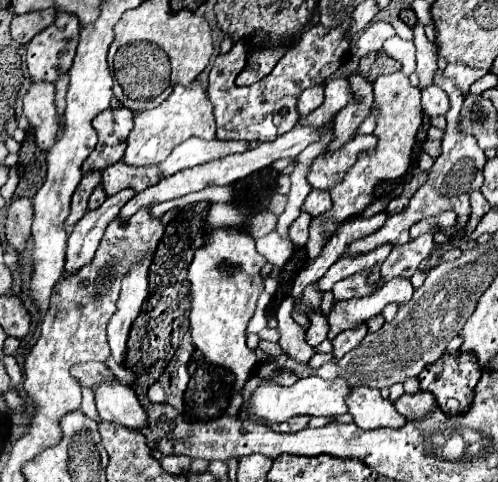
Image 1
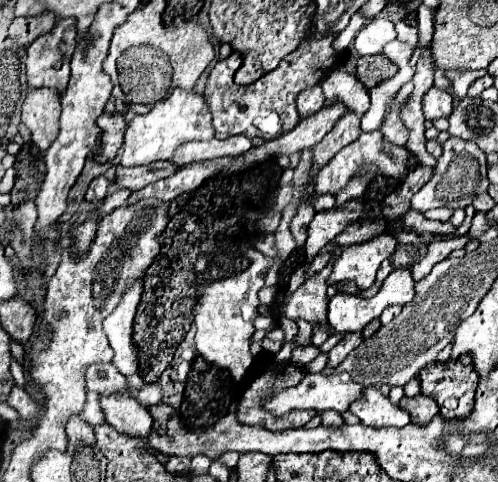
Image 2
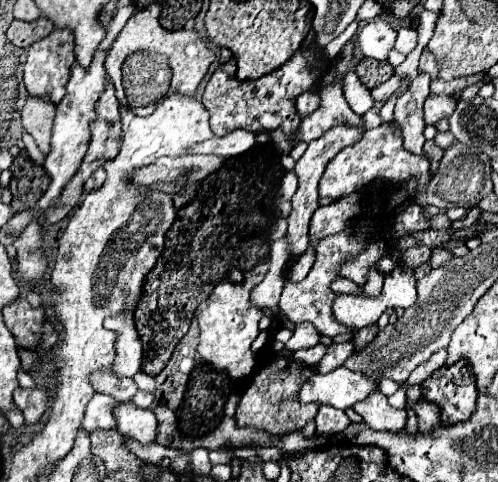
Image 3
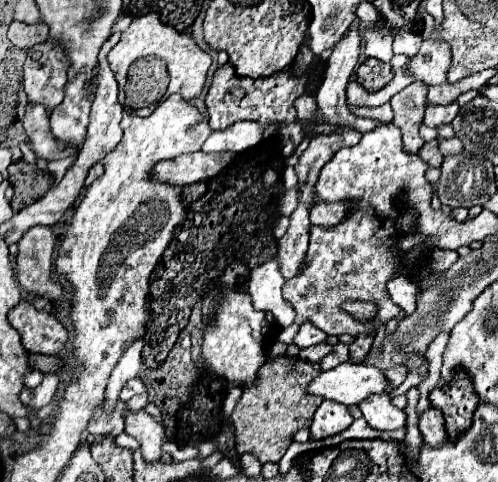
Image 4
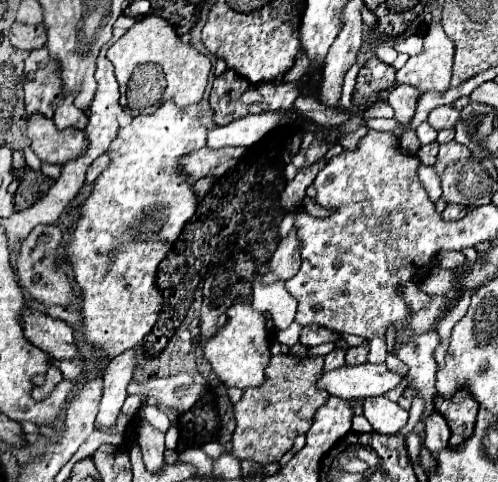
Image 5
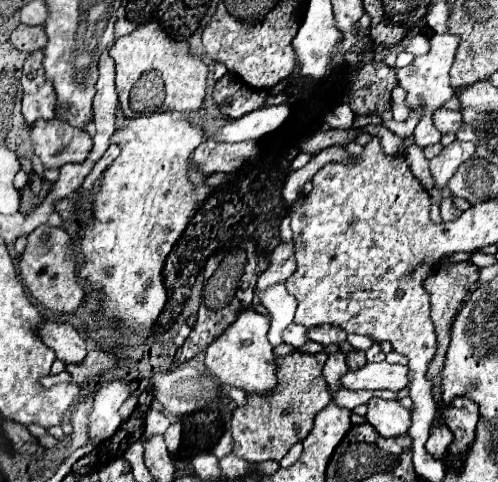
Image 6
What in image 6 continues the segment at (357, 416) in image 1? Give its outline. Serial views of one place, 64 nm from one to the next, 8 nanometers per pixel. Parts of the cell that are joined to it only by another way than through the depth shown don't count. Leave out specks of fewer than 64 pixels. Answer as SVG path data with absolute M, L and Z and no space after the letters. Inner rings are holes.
M372 398L368 404L366 420L382 434L382 436L400 436L408 432L410 410L402 408L398 400L382 400Z

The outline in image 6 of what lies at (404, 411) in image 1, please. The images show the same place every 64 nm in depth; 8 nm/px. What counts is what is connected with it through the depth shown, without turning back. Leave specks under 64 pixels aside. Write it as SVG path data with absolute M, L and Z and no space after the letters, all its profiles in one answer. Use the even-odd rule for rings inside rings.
M438 422L436 426L430 428L430 438L426 442L426 450L432 456L436 456L438 460L442 460L442 456L446 456L446 452L448 452L448 446L452 444L452 440L454 440L454 436L446 428L446 424L444 422Z

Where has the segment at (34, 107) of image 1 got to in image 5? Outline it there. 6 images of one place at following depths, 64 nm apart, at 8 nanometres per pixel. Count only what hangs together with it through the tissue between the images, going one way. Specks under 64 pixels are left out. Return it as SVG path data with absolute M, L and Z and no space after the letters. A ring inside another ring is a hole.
M42 114L28 116L28 138L32 152L42 160L50 164L66 164L70 160L76 160L80 152L86 148L86 136L74 130L58 132L54 122L48 120Z

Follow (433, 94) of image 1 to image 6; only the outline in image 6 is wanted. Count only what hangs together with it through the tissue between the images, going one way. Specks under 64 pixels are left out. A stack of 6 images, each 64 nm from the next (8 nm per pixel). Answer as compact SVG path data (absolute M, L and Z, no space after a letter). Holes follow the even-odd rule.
M438 108L432 116L434 120L434 126L442 132L442 134L448 134L448 132L458 132L460 130L460 124L462 124L462 114L460 112L454 112L454 110L446 110L446 108Z

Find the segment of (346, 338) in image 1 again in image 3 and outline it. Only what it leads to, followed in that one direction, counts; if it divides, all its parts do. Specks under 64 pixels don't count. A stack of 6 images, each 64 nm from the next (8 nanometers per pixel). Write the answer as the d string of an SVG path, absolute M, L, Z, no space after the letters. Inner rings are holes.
M348 340L344 344L332 344L328 346L326 350L326 356L320 360L320 366L318 366L318 372L332 372L336 370L338 366L344 364L344 360L354 352L354 342Z

